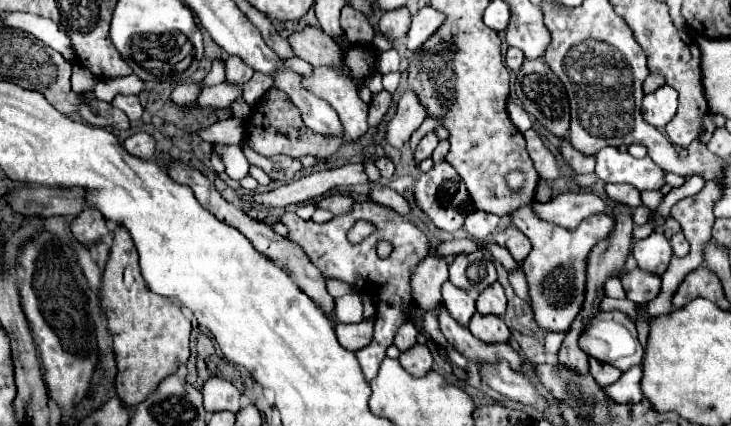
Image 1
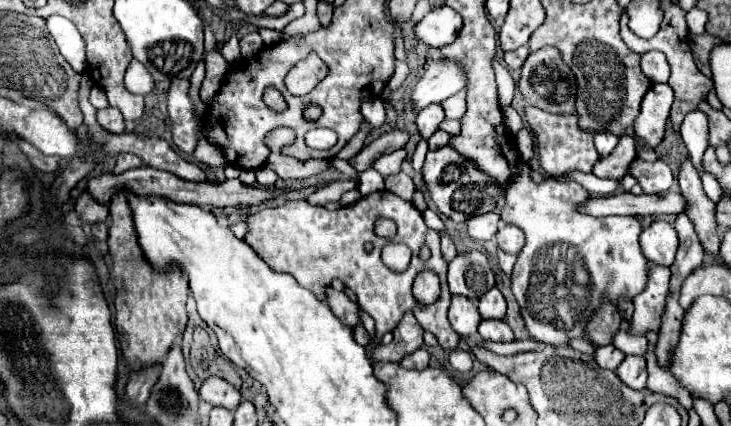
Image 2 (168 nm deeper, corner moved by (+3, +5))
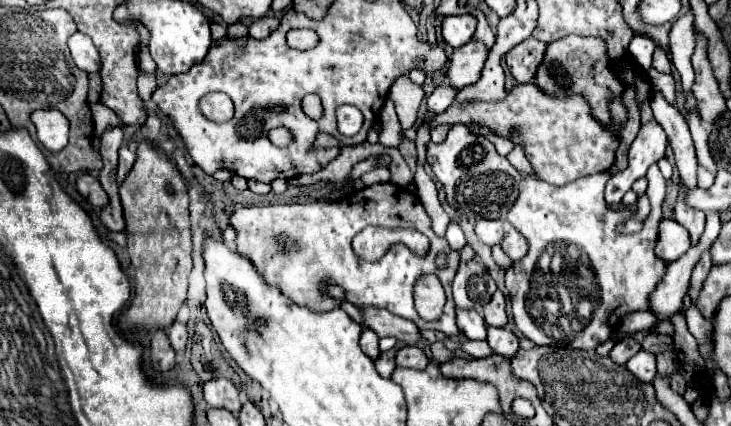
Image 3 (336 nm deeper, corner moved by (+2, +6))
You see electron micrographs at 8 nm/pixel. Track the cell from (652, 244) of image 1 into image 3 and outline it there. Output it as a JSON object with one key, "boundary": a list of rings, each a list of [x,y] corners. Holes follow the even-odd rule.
{"boundary":[[[672,217],[660,221],[660,235],[656,245],[656,255],[664,261],[676,261],[690,249],[690,235],[688,231]]]}

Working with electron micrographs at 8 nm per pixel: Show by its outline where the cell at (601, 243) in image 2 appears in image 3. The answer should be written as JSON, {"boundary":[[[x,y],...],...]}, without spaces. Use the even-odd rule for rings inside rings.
{"boundary":[[[652,165],[648,169],[647,190],[652,211],[642,231],[620,237],[616,233],[616,225],[630,217],[634,209],[616,211],[606,205],[604,187],[610,177],[612,173],[602,171],[568,183],[566,187],[556,187],[536,177],[528,177],[524,179],[516,203],[508,211],[508,223],[526,237],[530,249],[520,261],[512,263],[512,267],[506,271],[506,289],[512,299],[512,315],[516,327],[522,331],[526,339],[534,341],[536,345],[596,349],[600,343],[612,337],[614,329],[618,327],[624,315],[632,311],[650,311],[650,295],[666,271],[666,261],[662,261],[654,253],[658,239],[658,223],[662,219],[662,201],[666,195],[666,179],[662,177],[658,165]]]}

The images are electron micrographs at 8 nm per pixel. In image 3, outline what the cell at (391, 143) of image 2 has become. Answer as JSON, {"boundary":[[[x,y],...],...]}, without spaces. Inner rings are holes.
{"boundary":[[[534,83],[512,87],[502,101],[456,101],[448,111],[436,115],[430,129],[442,123],[476,123],[510,139],[514,145],[522,145],[536,175],[550,185],[564,185],[586,175],[608,171],[616,159],[616,147],[620,145],[620,137],[612,135],[612,131],[592,117],[590,103],[582,95],[556,99],[548,97]]]}

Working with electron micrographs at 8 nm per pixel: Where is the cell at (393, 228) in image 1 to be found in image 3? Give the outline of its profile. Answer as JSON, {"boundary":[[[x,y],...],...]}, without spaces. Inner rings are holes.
{"boundary":[[[380,183],[372,187],[364,187],[360,191],[352,191],[338,201],[316,201],[304,205],[258,205],[244,207],[232,213],[230,225],[236,229],[236,245],[238,253],[250,259],[260,277],[270,285],[278,287],[288,299],[294,303],[308,307],[314,313],[324,313],[340,307],[340,301],[328,299],[320,293],[320,281],[330,279],[336,285],[344,287],[344,301],[364,307],[388,309],[392,315],[414,321],[420,329],[436,329],[444,331],[448,337],[458,335],[456,327],[456,307],[452,301],[452,279],[456,275],[460,255],[448,247],[448,241],[438,237],[432,231],[430,217],[424,211],[416,193],[394,185]],[[368,225],[378,227],[402,227],[402,229],[418,229],[430,239],[430,251],[424,257],[414,255],[406,245],[392,245],[388,253],[376,261],[368,263],[360,259],[352,251],[352,237],[360,233]],[[438,253],[448,255],[448,267],[444,271],[436,269],[434,257]],[[424,275],[436,275],[442,281],[446,291],[444,313],[438,321],[424,321],[414,309],[413,288],[415,282]]]}

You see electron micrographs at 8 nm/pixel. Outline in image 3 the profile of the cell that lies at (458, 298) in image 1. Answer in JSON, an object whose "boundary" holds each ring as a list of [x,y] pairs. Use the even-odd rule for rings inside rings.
{"boundary":[[[474,309],[456,311],[456,319],[458,319],[458,329],[468,339],[486,339],[486,323],[478,311],[474,311]]]}

